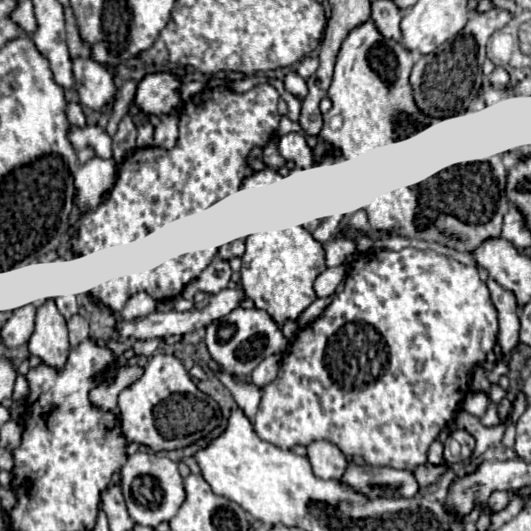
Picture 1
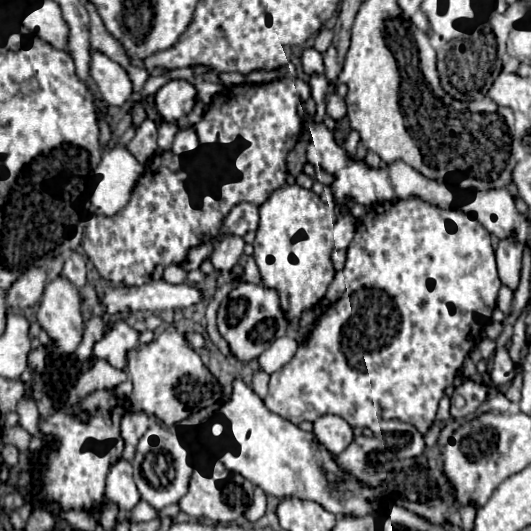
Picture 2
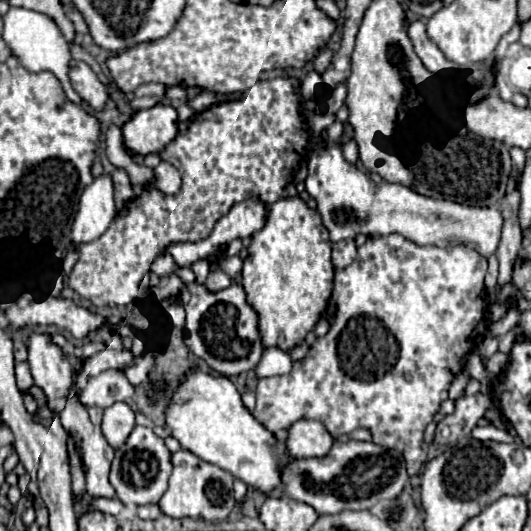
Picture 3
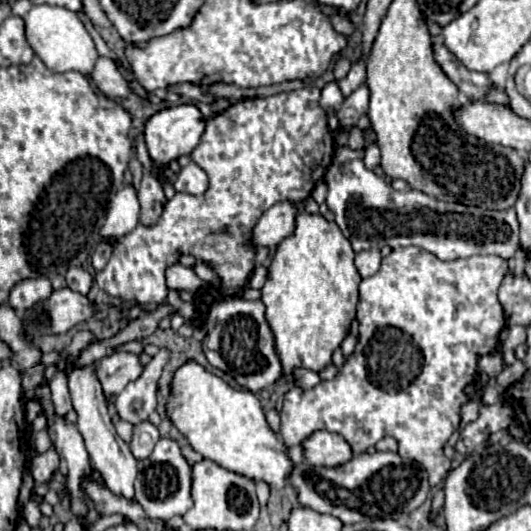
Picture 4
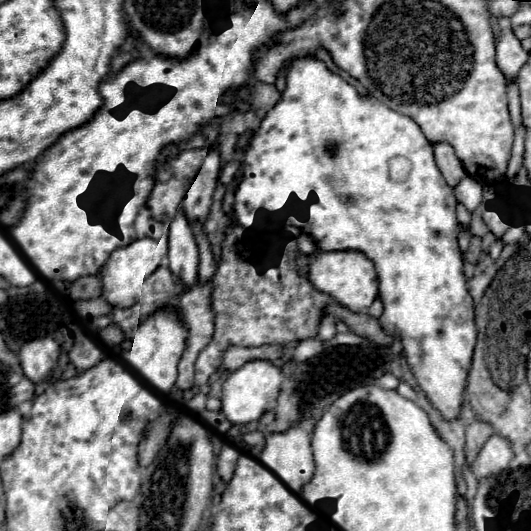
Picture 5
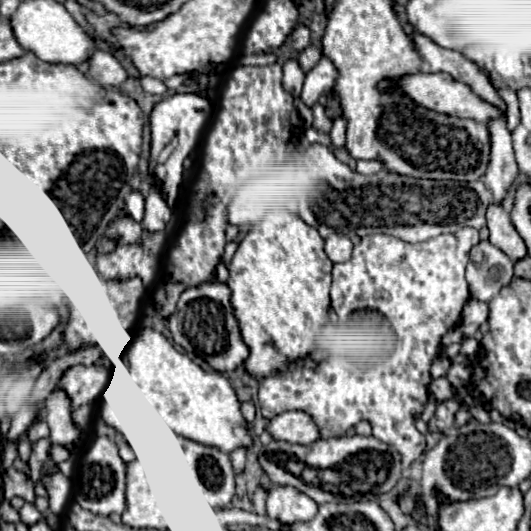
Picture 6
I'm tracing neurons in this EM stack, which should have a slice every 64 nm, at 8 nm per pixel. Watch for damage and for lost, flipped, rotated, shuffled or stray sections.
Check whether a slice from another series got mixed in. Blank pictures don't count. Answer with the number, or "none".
5

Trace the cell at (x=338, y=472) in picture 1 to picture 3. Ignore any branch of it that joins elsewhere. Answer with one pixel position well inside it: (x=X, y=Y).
(x=307, y=438)

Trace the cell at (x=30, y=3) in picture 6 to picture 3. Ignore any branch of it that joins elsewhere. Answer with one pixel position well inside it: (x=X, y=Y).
(x=37, y=41)

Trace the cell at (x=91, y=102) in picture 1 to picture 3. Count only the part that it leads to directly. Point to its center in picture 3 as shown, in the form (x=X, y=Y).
(x=83, y=79)

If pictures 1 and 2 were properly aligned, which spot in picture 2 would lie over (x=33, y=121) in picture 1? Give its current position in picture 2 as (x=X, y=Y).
(x=54, y=117)

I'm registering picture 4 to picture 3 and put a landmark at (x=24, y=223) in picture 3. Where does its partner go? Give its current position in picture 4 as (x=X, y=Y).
(x=54, y=223)

